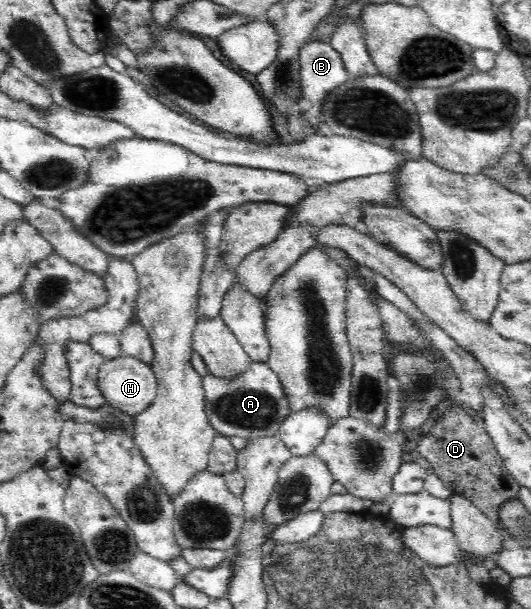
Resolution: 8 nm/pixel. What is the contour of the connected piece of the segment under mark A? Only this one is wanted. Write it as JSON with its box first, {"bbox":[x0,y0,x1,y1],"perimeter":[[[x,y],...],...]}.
{"bbox":[202,361,290,439],"perimeter":[[[262,361],[251,362],[242,372],[222,377],[208,373],[202,376],[204,411],[217,434],[243,439],[276,435],[280,424],[290,415],[278,375]]]}

